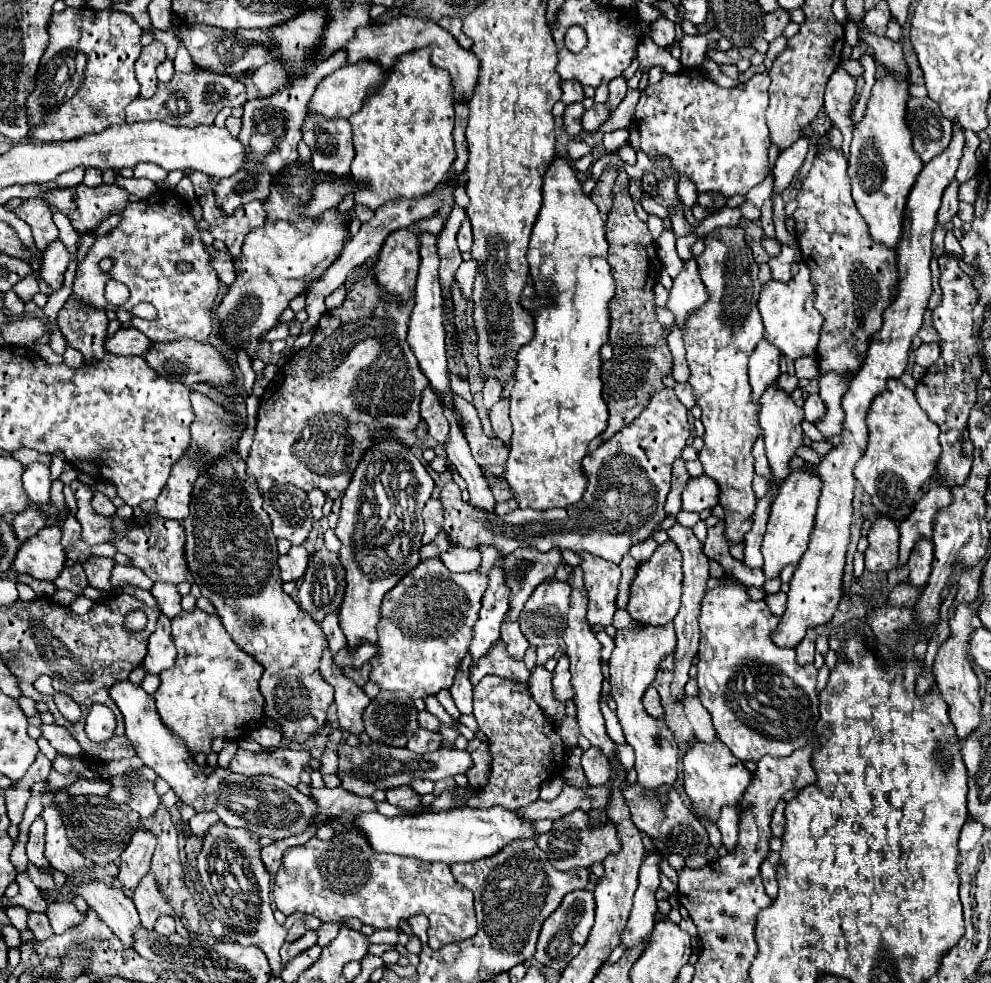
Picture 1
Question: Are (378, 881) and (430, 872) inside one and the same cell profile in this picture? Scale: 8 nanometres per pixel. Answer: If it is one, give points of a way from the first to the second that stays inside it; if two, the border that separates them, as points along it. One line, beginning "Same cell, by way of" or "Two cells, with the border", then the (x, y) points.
Same cell, by way of (406, 886)

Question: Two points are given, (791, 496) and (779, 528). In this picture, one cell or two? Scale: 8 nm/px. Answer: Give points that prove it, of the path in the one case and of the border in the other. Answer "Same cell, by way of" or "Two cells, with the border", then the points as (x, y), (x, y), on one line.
Same cell, by way of (788, 512)

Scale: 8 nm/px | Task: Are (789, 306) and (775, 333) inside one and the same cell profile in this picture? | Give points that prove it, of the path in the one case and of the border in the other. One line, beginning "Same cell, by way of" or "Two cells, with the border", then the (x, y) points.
Same cell, by way of (777, 320)

